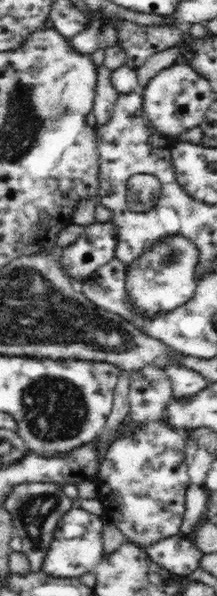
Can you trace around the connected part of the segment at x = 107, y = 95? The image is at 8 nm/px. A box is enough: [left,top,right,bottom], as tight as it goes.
[92,64,120,126]

